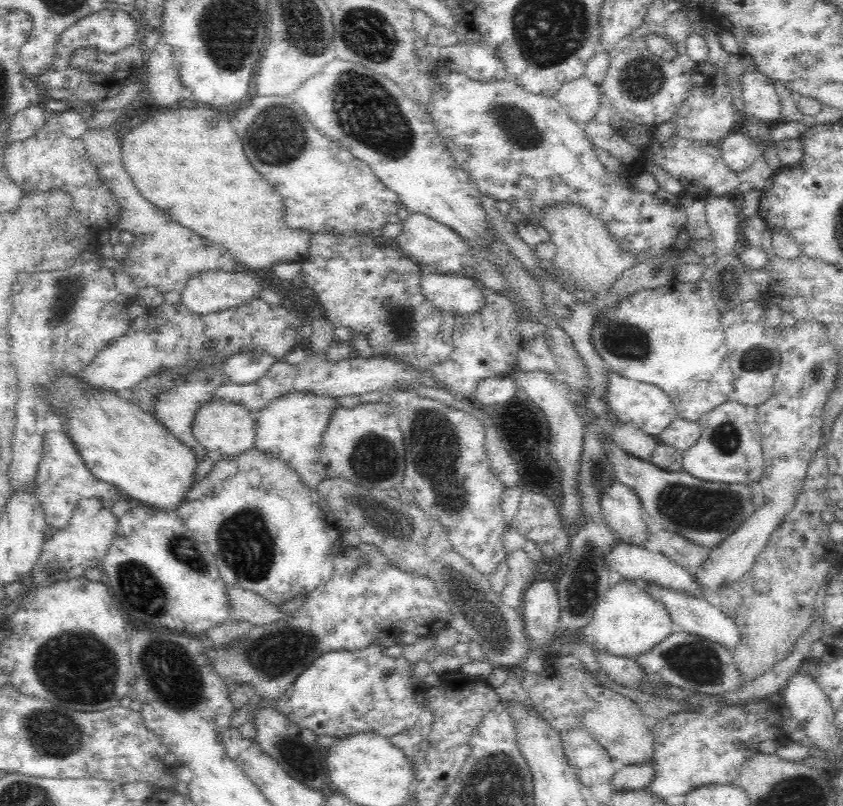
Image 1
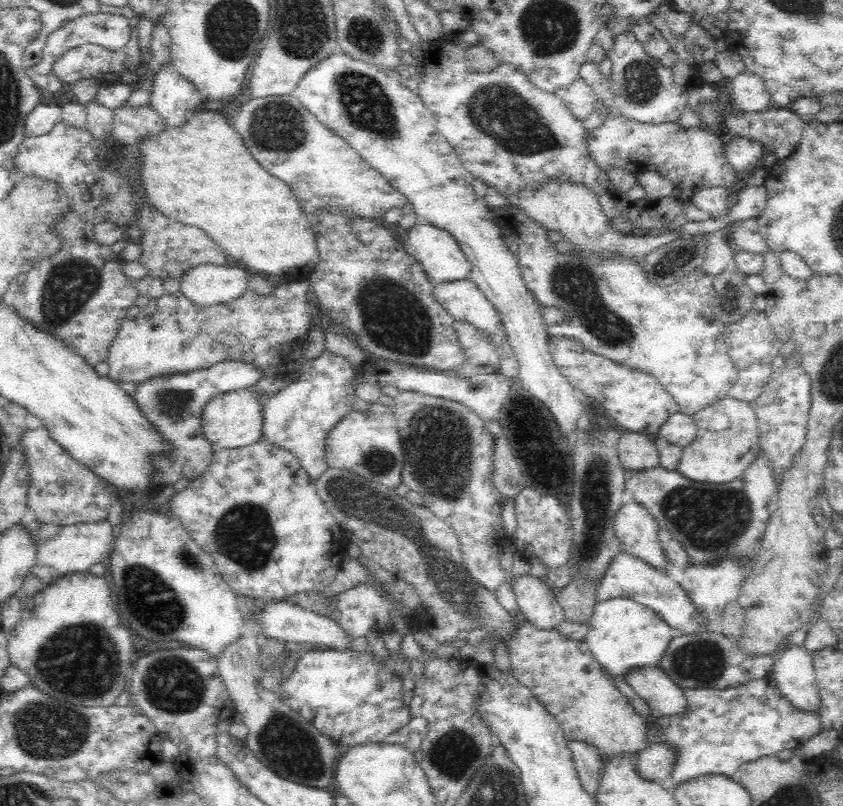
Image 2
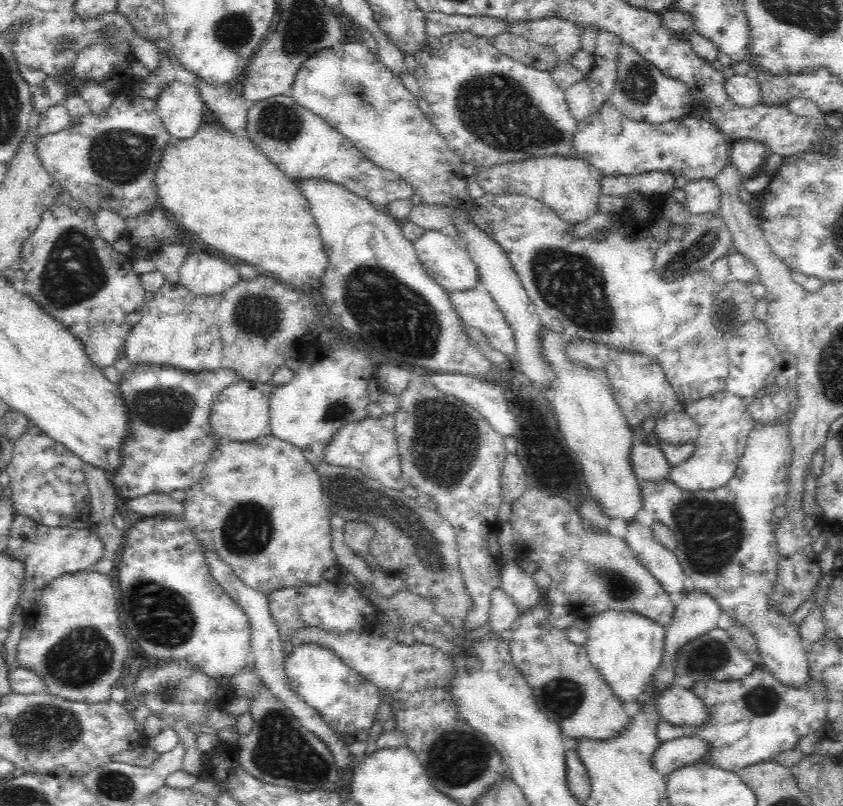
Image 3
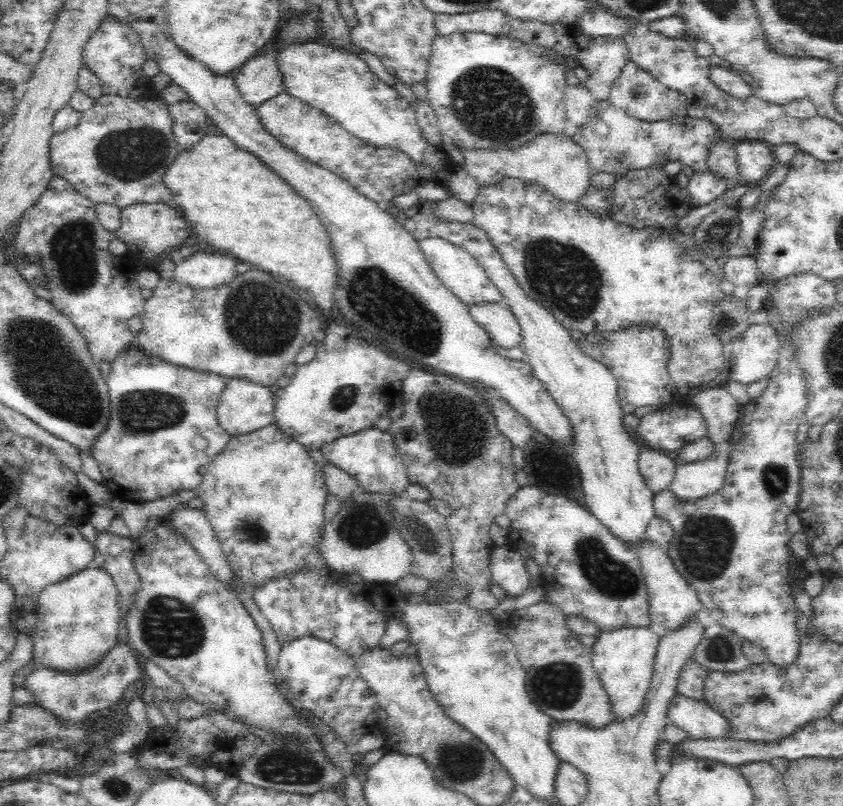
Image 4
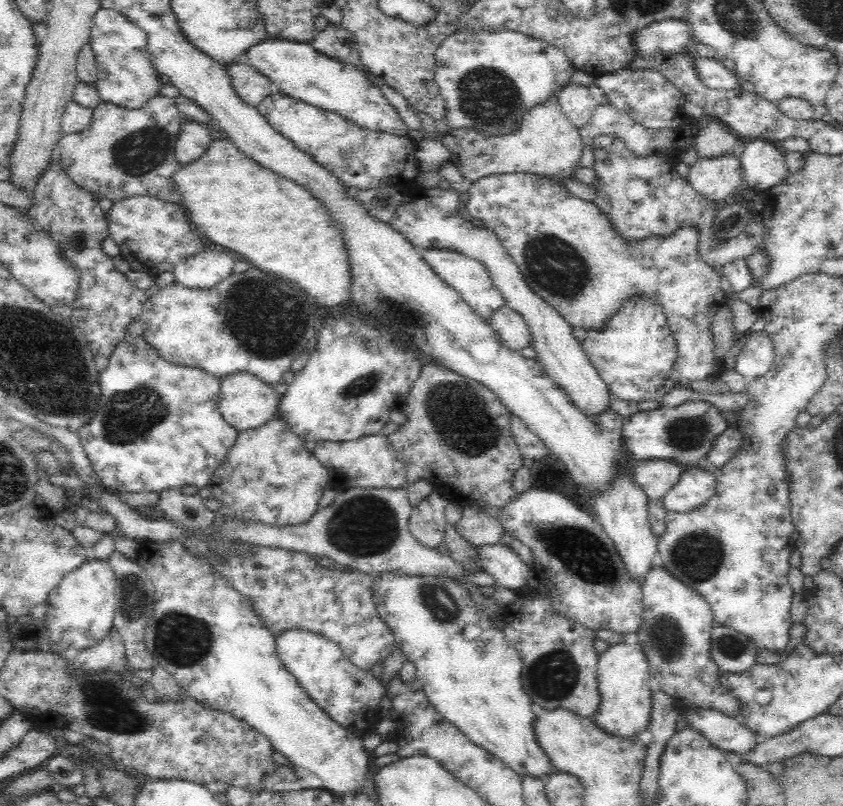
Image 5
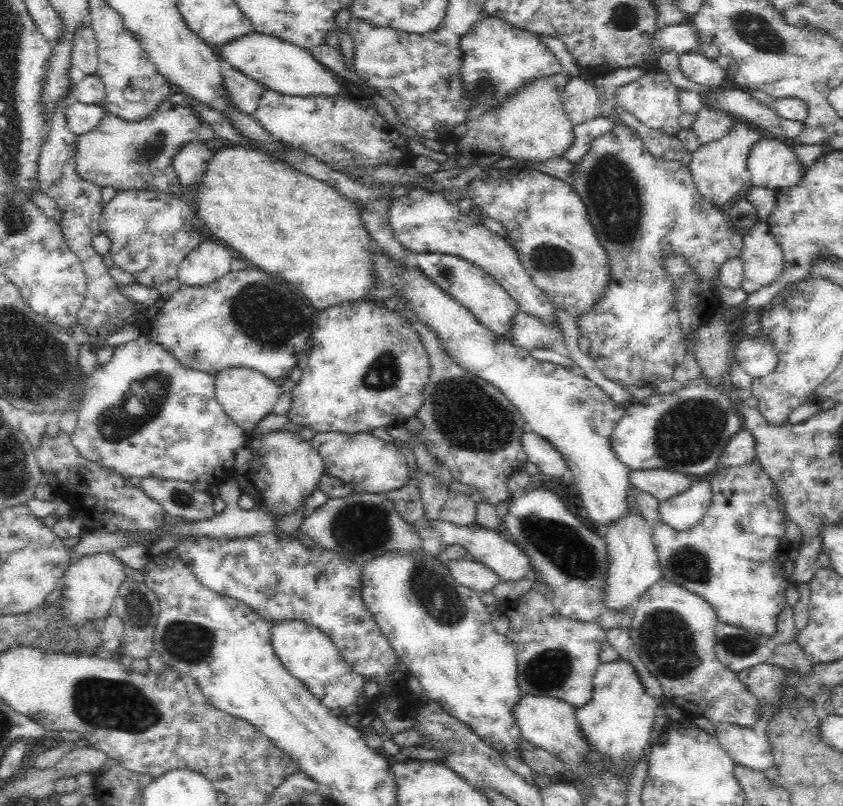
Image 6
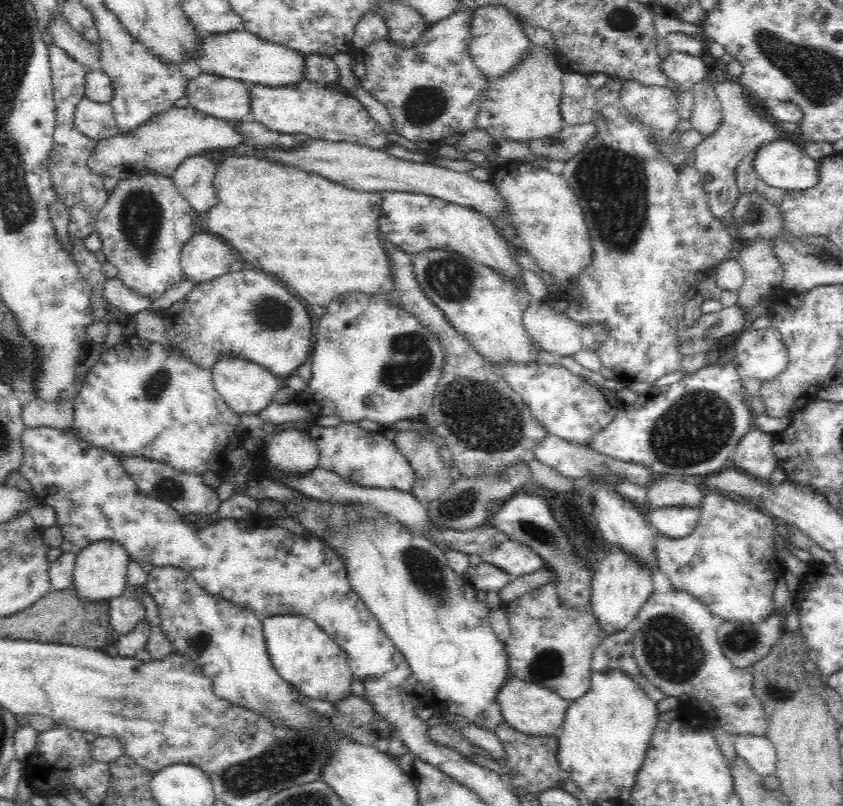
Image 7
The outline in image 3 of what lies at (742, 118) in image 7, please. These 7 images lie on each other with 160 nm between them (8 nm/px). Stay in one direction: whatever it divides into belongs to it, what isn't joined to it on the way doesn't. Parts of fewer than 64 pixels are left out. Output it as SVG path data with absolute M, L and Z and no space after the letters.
M713 180L689 182L685 188L687 211L693 215L716 213L721 205L722 191Z

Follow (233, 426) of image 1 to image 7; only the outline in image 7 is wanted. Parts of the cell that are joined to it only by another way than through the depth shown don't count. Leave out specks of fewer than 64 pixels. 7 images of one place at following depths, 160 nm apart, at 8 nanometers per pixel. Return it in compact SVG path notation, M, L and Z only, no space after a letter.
M242 357L221 358L210 369L214 389L230 408L230 411L238 417L262 414L270 404L274 403L273 397L282 388L274 373L260 365L244 360Z

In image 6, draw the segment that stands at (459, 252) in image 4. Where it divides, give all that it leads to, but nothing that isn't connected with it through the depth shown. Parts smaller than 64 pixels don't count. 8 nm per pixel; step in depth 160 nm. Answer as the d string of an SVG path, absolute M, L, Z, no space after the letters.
M417 253L413 259L418 268L434 284L442 287L452 298L458 299L486 328L495 333L506 335L510 329L510 320L518 310L516 301L485 270L459 256L440 253Z

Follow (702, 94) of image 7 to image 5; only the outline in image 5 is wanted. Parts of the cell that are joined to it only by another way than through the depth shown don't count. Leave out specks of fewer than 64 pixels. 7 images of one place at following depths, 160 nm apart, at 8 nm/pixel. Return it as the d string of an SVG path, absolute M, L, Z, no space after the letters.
M704 119L701 122L699 133L695 138L695 150L698 158L739 154L742 141L730 132L726 125L714 119Z

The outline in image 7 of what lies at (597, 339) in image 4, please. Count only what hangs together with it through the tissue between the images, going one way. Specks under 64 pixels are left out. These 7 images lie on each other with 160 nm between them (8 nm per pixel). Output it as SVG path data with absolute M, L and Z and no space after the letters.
M608 76L608 80L595 91L596 108L593 123L597 126L597 133L594 138L586 143L580 153L565 162L562 173L584 210L585 221L593 246L593 261L589 267L582 271L580 278L577 280L576 292L578 293L578 299L577 303L573 305L574 311L569 313L569 317L580 325L586 327L600 325L606 331L606 338L596 348L596 354L600 359L601 366L612 370L619 385L629 385L632 382L656 382L662 376L672 374L672 372L681 368L681 362L685 354L679 352L679 336L685 328L683 319L685 304L697 294L695 288L698 287L701 280L709 277L706 275L708 270L712 270L714 266L718 266L722 261L732 256L734 243L738 241L726 230L726 226L721 223L720 218L716 218L712 214L703 188L704 179L700 176L697 168L685 162L676 165L662 156L658 149L654 147L651 130L640 121L632 118L627 110L623 108L619 98L625 82L625 79Z

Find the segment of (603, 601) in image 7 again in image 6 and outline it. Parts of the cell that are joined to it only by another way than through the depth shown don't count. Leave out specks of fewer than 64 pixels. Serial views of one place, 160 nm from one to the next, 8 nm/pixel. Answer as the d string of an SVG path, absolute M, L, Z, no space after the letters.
M628 506L626 514L602 530L609 554L609 569L605 588L605 603L610 608L620 610L636 601L654 582L662 578L662 567L658 551L653 541L653 527L637 511L636 506Z

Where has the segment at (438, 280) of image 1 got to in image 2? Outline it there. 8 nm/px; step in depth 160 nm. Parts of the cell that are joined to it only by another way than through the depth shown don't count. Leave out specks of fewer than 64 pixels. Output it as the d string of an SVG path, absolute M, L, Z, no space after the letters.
M469 278L454 282L442 281L432 286L432 294L434 299L446 309L446 312L455 321L470 322L470 324L485 330L493 338L493 343L497 346L498 352L501 355L499 372L516 382L516 377L519 375L519 367L512 355L511 349L506 344L505 331L502 331L503 325L501 324L499 312L491 301L485 297L485 294L478 288L478 285L474 284Z

